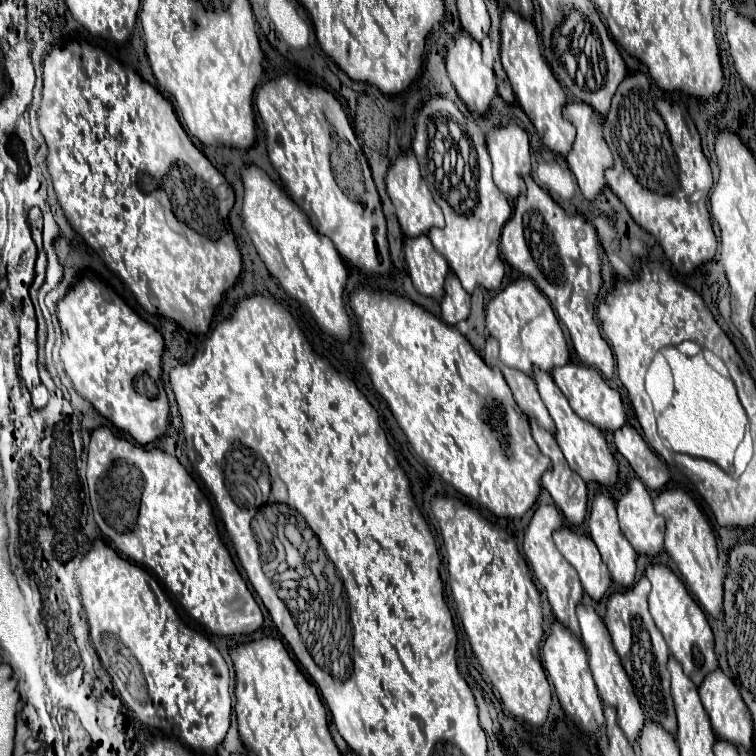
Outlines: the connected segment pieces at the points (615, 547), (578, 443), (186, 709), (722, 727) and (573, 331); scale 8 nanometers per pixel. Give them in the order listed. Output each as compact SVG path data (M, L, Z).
M596 494L592 500L588 532L598 546L612 580L616 584L630 586L636 574L636 552L618 526L616 504L610 496Z
M536 370L534 372L534 380L536 380L536 386L538 386L538 392L556 424L556 442L560 446L560 450L564 452L564 458L568 462L568 466L580 474L580 478L584 482L596 482L600 486L614 486L618 484L618 462L616 458L612 456L602 432L592 426L590 422L584 422L582 418L578 418L578 414L570 408L568 400L564 398L564 394L560 394L560 390L556 390L556 384L552 382L552 376L542 372L542 370Z
M96 540L94 546L90 548L90 552L84 556L84 560L82 560L80 568L78 568L78 582L80 582L82 606L84 606L84 610L86 610L86 618L88 618L88 624L90 624L90 638L92 638L92 644L94 644L94 648L96 648L100 660L104 660L102 656L106 654L106 652L104 652L104 644L102 644L102 636L106 636L106 634L116 636L116 638L132 652L132 656L138 660L140 668L142 668L142 674L144 674L144 678L146 678L148 696L150 696L150 700L152 700L156 712L158 712L158 714L164 714L166 720L174 720L174 722L176 722L176 726L178 726L178 730L180 730L180 734L178 734L180 742L184 742L184 746L188 746L188 748L192 748L192 750L214 752L216 746L222 744L222 740L224 740L224 736L226 736L226 732L228 732L228 726L230 726L230 710L232 710L232 698L230 698L230 690L228 690L228 680L230 680L230 678L228 678L228 664L224 662L224 658L222 658L222 654L218 652L218 648L216 648L206 636L202 636L201 633L195 630L190 630L188 626L182 626L182 620L178 618L174 606L170 604L170 600L168 600L166 592L160 588L160 584L158 584L148 572L144 572L140 566L136 566L136 564L132 564L132 562L120 558L120 556L118 556L110 546L106 546L102 540Z
M718 668L712 674L708 674L708 678L700 684L698 688L700 692L700 700L710 716L712 722L712 730L718 738L734 744L734 746L742 746L746 750L752 748L752 738L754 738L754 730L752 730L752 716L750 710L746 708L744 700L740 698L740 692L736 688L736 684Z
M532 176L524 178L524 182L526 182L526 194L516 198L514 214L502 228L498 250L514 270L526 274L530 280L534 280L540 292L546 294L556 316L568 328L574 350L582 360L582 364L600 370L602 376L610 380L616 368L614 354L606 344L606 340L602 338L600 328L594 320L594 302L602 286L600 252L594 226L580 214L568 216L550 198L550 194L544 192L532 180Z

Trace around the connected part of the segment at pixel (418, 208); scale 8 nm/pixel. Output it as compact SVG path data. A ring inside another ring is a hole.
M412 152L408 154L402 154L394 160L394 164L388 168L388 174L386 174L386 190L388 190L388 196L396 208L396 216L400 214L400 228L406 236L420 236L420 234L426 234L430 228L440 228L444 226L444 216L442 216L442 210L436 206L436 202L432 200L432 194L426 186L426 182L422 180L422 174L420 174L420 166L416 162L416 156Z

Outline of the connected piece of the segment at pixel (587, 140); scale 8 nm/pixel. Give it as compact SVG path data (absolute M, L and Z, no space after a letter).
M570 102L570 104L566 104L564 106L564 118L568 122L572 122L574 128L576 128L576 140L574 140L574 146L572 146L570 154L566 156L566 162L568 162L570 170L572 170L572 174L576 176L578 188L584 194L584 198L594 200L602 192L602 188L606 186L604 170L614 166L612 152L610 152L610 148L608 148L608 144L606 144L606 140L602 136L602 118L586 102Z

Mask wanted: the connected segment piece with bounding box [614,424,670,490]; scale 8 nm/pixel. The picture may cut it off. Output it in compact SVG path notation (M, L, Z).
M630 424L614 432L614 444L648 490L660 490L670 480L668 466Z

